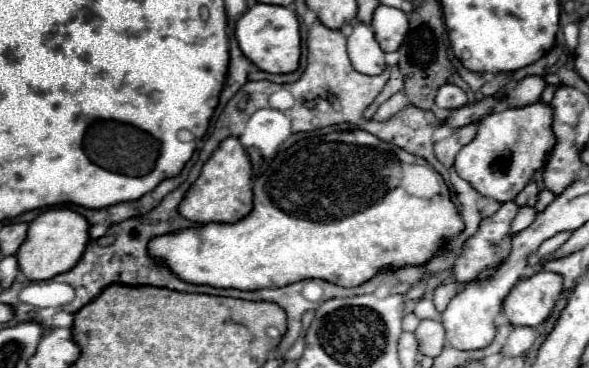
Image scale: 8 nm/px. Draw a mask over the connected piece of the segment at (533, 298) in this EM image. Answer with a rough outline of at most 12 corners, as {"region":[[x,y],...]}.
{"region":[[535,272],[503,300],[513,326],[539,326],[561,294],[561,276]]}

